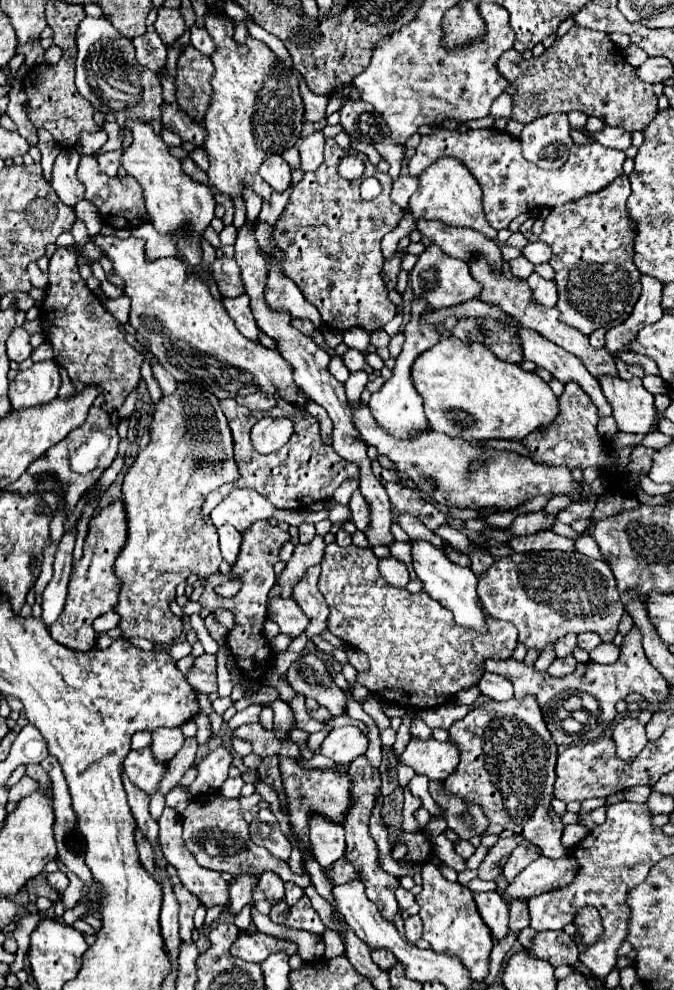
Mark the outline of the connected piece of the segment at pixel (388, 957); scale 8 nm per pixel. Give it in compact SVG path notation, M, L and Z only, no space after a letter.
M370 949L370 955L372 955L372 961L376 961L376 965L380 967L380 969L390 969L390 967L394 967L396 965L396 957L392 955L392 951L384 951L384 949L376 949L376 951L372 951Z

